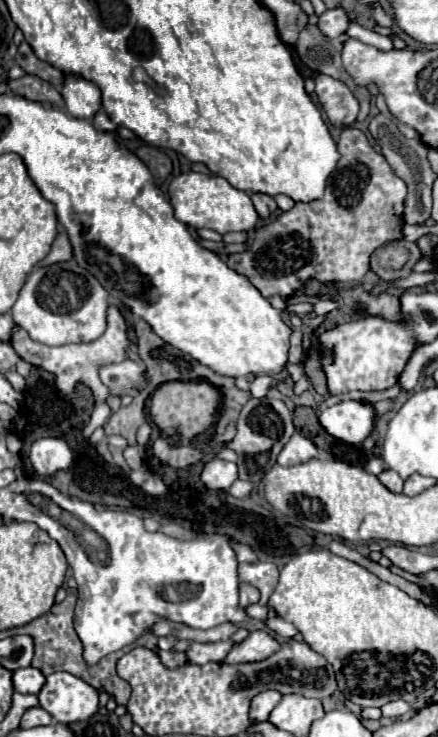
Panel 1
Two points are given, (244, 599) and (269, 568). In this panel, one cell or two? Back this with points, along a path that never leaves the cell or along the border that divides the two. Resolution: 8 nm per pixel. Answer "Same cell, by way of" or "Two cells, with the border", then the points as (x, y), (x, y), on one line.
Two cells, with the border (240, 582), (249, 582), (250, 584), (253, 584), (255, 587), (257, 587), (257, 589), (260, 591), (259, 602)

